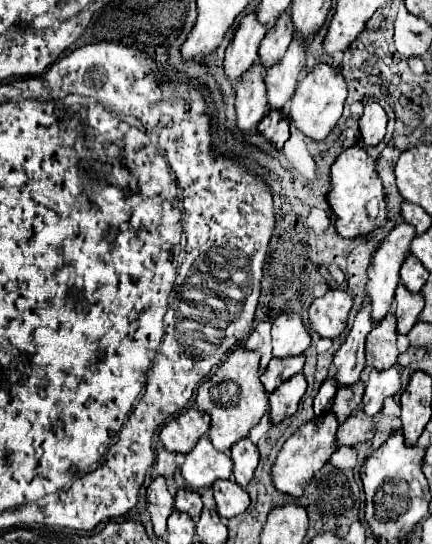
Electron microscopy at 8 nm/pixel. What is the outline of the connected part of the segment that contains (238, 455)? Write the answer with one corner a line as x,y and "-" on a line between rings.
246,437
242,441
238,441
234,447
232,447
232,461
234,461
234,477
236,477
236,483
240,487
246,487
254,475
254,469
258,465
258,449
256,445

